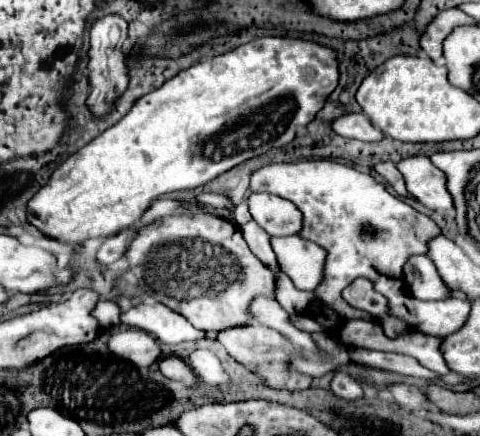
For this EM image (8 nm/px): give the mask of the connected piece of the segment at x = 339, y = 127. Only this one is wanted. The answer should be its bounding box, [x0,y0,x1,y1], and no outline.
[332,114,386,142]

